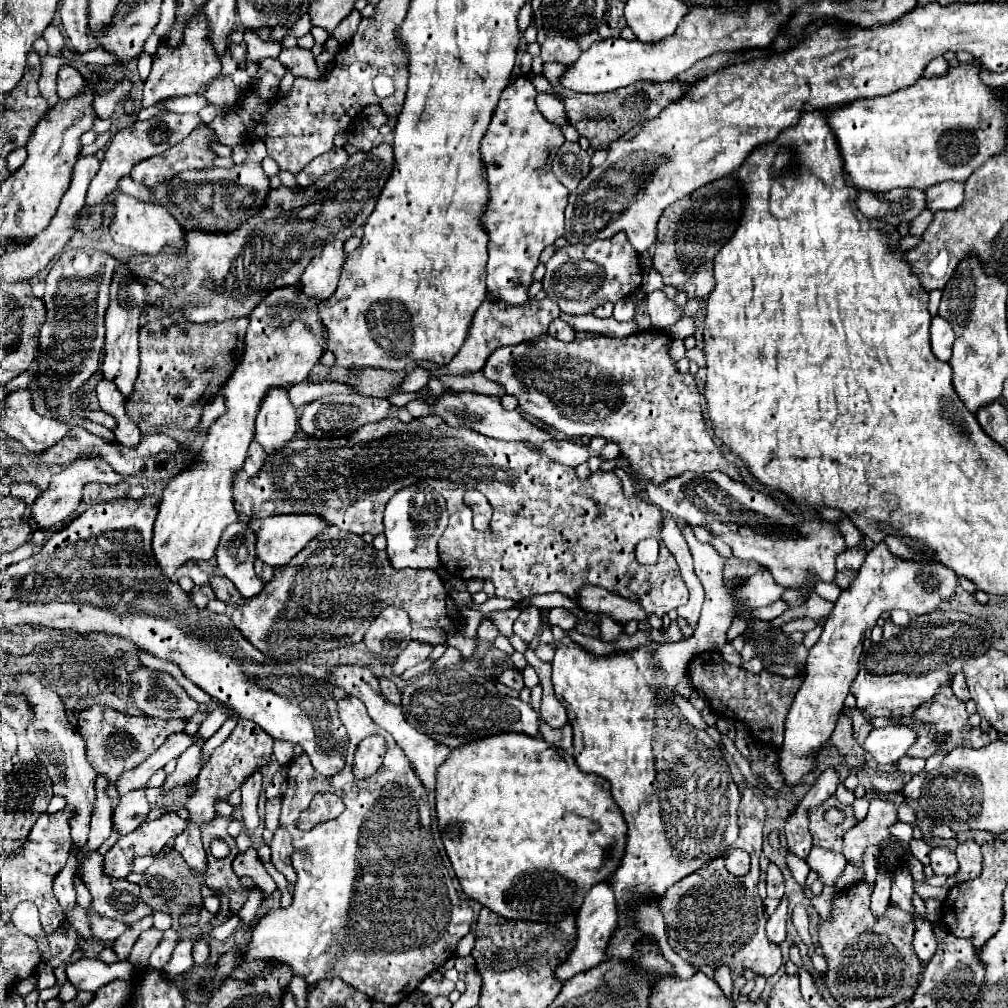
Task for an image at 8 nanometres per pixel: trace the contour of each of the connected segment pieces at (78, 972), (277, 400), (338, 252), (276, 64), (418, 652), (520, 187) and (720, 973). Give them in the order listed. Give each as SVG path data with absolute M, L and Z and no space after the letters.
M83 958L75 964L69 964L65 972L77 990L91 990L91 992L107 986L113 980L131 982L135 978L135 968L127 960L107 964L101 962L99 958Z
M271 388L257 412L255 440L267 454L275 454L295 438L297 416L285 388Z
M333 240L325 244L323 250L317 256L313 256L305 268L299 282L301 292L305 292L309 298L315 300L327 300L337 288L343 260L345 260L345 252L341 240Z
M267 58L263 62L259 62L259 72L273 72L273 74L283 74L283 66L277 58Z
M409 642L409 646L397 656L391 674L393 674L393 676L401 676L407 668L411 668L411 666L415 666L415 664L419 664L419 662L425 662L427 656L431 654L431 650L433 650L431 644Z
M519 76L515 82L511 82L497 104L497 110L493 114L493 120L487 128L487 134L481 140L481 160L485 164L487 172L487 184L489 184L489 204L485 210L485 216L481 220L485 232L489 234L489 260L487 260L487 288L489 294L511 304L519 306L529 300L529 286L533 282L533 272L539 264L541 252L555 244L557 238L565 232L565 206L567 206L567 188L553 176L551 162L555 158L555 152L565 142L563 132L559 126L549 124L541 112L535 106L537 92L533 84Z
M717 968L715 970L715 982L719 984L719 988L733 988L733 980L731 980L729 968Z

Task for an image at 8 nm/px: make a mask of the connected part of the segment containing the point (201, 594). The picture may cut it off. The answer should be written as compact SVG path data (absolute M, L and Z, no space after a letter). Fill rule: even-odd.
M205 584L205 586L195 586L193 590L191 590L191 600L199 606L199 608L205 608L207 606L207 602L209 600L213 600L215 598L215 592L211 590L211 586L209 584Z

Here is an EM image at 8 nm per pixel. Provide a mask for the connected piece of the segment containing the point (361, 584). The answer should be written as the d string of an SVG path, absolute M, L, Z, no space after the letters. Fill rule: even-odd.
M335 526L323 530L287 566L277 568L275 578L273 568L263 566L259 560L255 562L255 572L263 580L263 586L267 586L271 580L273 582L259 596L239 606L231 614L231 620L245 640L249 640L265 656L271 656L275 662L293 662L313 652L335 650L343 642L361 642L371 620L387 606L405 608L413 628L441 628L443 632L453 632L461 626L461 616L435 570L395 570L387 560L387 552L375 550L359 534L343 532Z

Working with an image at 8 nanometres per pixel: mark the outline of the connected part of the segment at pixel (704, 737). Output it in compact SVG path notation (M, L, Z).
M687 524L683 528L683 536L689 544L695 574L705 588L705 602L701 610L697 630L691 638L679 642L649 642L639 646L637 650L625 654L611 654L611 656L595 656L585 652L579 644L571 642L569 646L559 644L553 658L553 686L557 700L565 706L569 722L573 726L573 754L575 762L583 772L597 774L605 778L611 786L611 796L615 804L621 808L623 818L627 822L627 846L621 858L621 866L617 872L607 880L613 888L619 908L619 924L617 932L609 940L609 948L605 952L605 960L617 958L623 962L631 962L635 956L637 944L647 938L639 932L633 922L637 914L637 904L633 898L637 894L651 894L655 900L667 892L667 888L687 874L697 872L707 862L725 856L729 846L737 840L739 826L737 826L737 808L739 808L739 788L731 778L729 766L723 758L723 752L713 742L713 738L695 726L687 724L681 714L671 712L669 698L673 694L673 686L685 678L687 662L705 650L721 650L727 644L727 630L735 616L747 608L761 608L773 604L785 592L783 586L775 584L771 572L757 572L751 578L745 578L735 588L727 588L723 584L723 564L725 558L717 554L717 550L709 544L701 544L693 528Z

